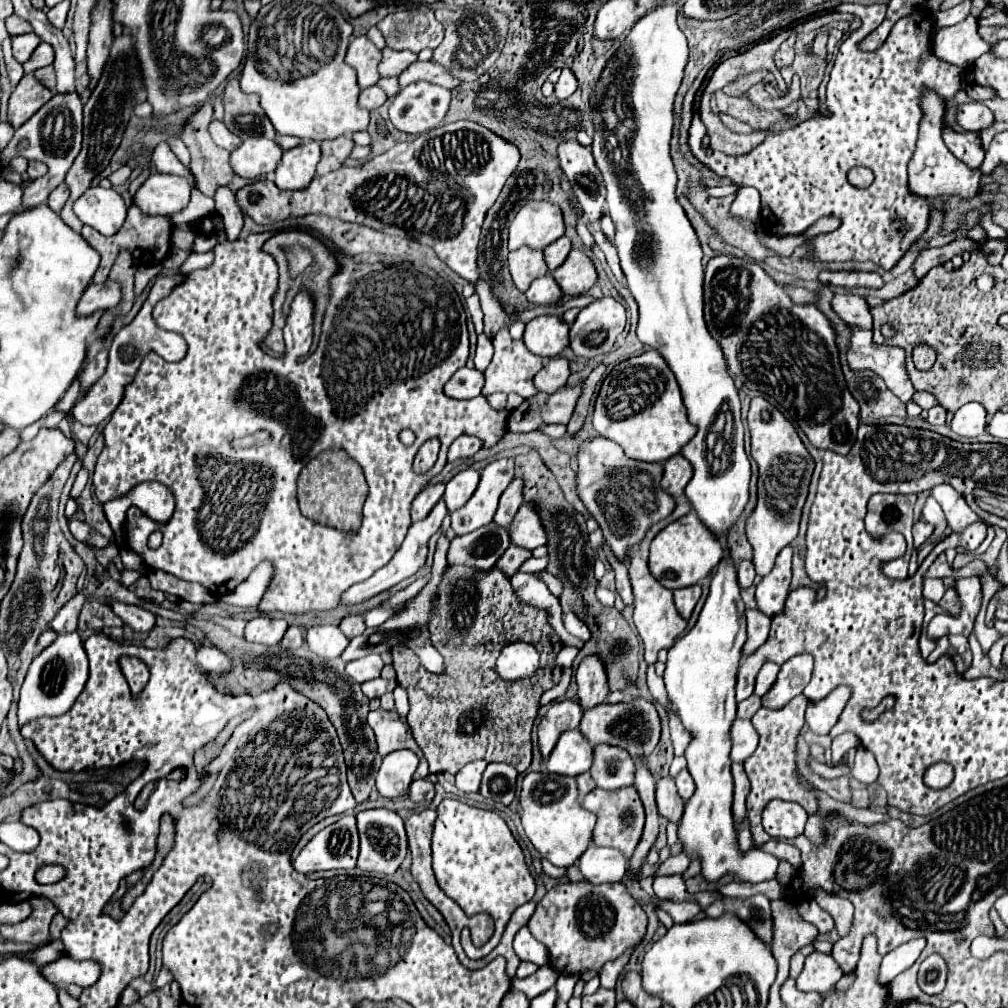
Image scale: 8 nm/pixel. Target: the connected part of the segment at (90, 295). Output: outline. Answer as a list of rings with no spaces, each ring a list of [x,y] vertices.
[[[106,280],[104,284],[90,284],[78,306],[76,306],[76,314],[78,316],[88,316],[92,312],[98,312],[98,310],[106,310],[106,308],[114,308],[118,306],[122,294],[120,294],[120,284],[118,282],[112,282],[112,280]]]

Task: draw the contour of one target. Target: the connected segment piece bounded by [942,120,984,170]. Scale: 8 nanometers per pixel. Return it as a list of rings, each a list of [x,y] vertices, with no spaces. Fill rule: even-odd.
[[[942,120],[942,138],[944,144],[948,146],[948,150],[960,160],[964,162],[968,168],[978,168],[982,158],[984,158],[984,150],[980,144],[978,134],[974,132],[954,132],[944,120]]]

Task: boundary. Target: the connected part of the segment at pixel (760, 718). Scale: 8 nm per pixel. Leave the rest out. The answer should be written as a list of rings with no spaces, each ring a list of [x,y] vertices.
[[[796,696],[792,702],[788,702],[784,708],[780,710],[770,710],[770,708],[760,708],[754,716],[752,716],[752,726],[756,728],[756,732],[760,734],[760,746],[756,748],[756,752],[746,760],[744,768],[746,774],[750,778],[752,790],[746,798],[746,808],[748,808],[748,820],[750,820],[750,830],[754,836],[754,846],[760,846],[764,842],[770,840],[770,836],[764,832],[762,824],[760,824],[760,814],[764,810],[764,806],[772,800],[772,798],[782,798],[782,800],[792,800],[798,802],[800,806],[804,806],[806,810],[816,810],[816,798],[806,792],[798,782],[796,782],[796,764],[794,764],[794,748],[796,748],[796,736],[800,732],[800,728],[804,726],[804,712],[806,712],[808,700],[806,696]]]

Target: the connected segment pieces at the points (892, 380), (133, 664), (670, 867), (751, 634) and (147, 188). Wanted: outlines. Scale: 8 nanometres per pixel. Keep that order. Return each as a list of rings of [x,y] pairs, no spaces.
[[[854,330],[848,364],[852,370],[874,370],[902,402],[908,402],[916,392],[906,372],[906,352],[896,346],[876,346],[872,330]]]
[[[124,656],[124,658],[120,658],[120,668],[122,668],[122,672],[130,684],[132,694],[142,694],[144,686],[148,684],[148,678],[150,678],[146,664],[140,662],[138,658]]]
[[[678,854],[678,856],[672,856],[668,858],[666,862],[662,862],[658,866],[658,870],[654,872],[654,876],[666,876],[666,874],[682,874],[690,864],[690,856],[688,854]]]
[[[748,608],[746,610],[746,618],[748,618],[748,640],[744,644],[744,654],[752,654],[768,638],[770,616],[764,616],[756,608]]]
[[[150,174],[136,190],[134,204],[148,216],[170,216],[180,212],[190,200],[190,184],[180,176]]]

